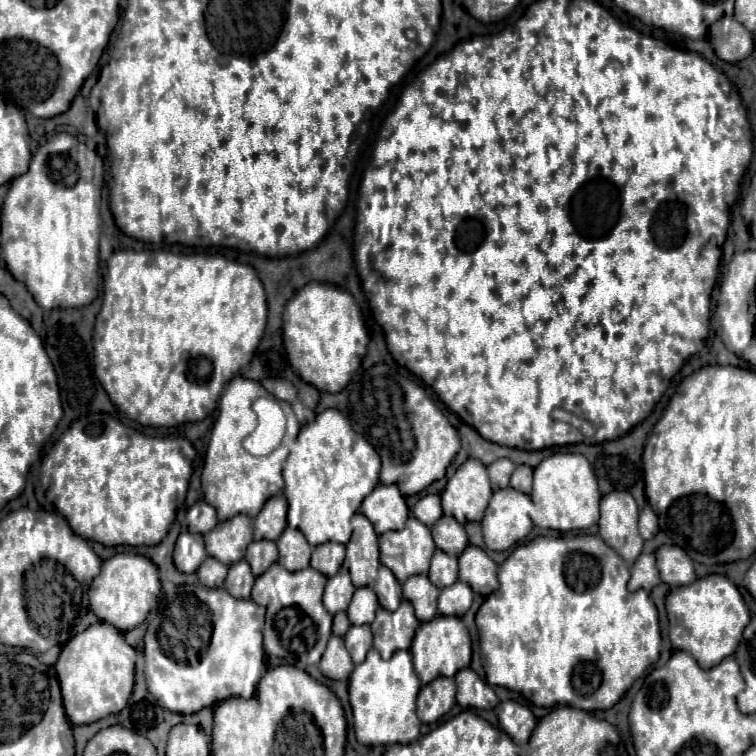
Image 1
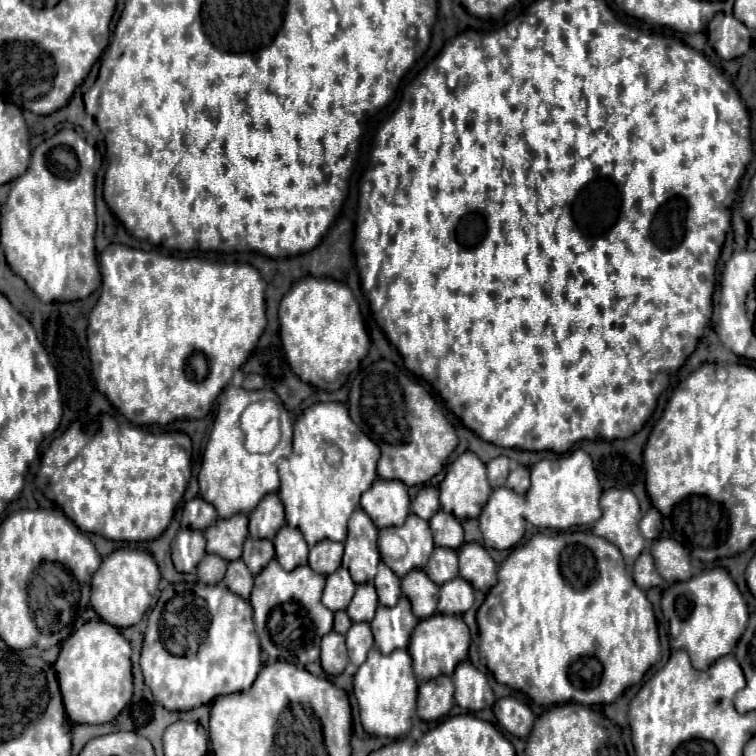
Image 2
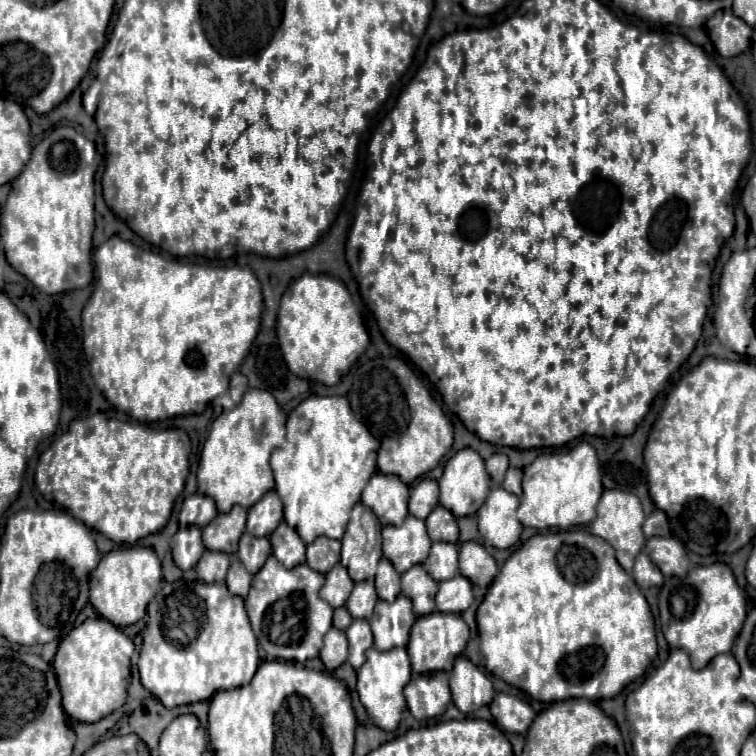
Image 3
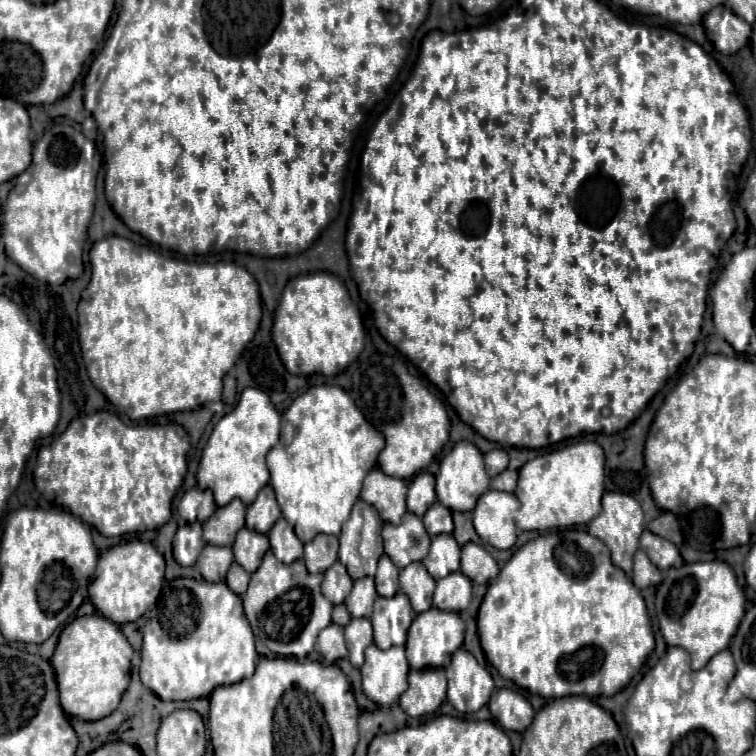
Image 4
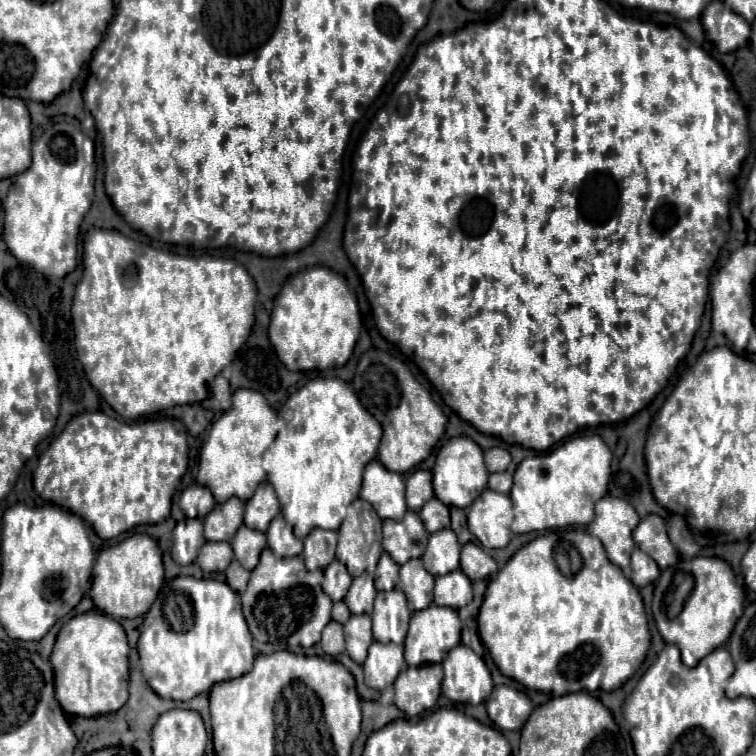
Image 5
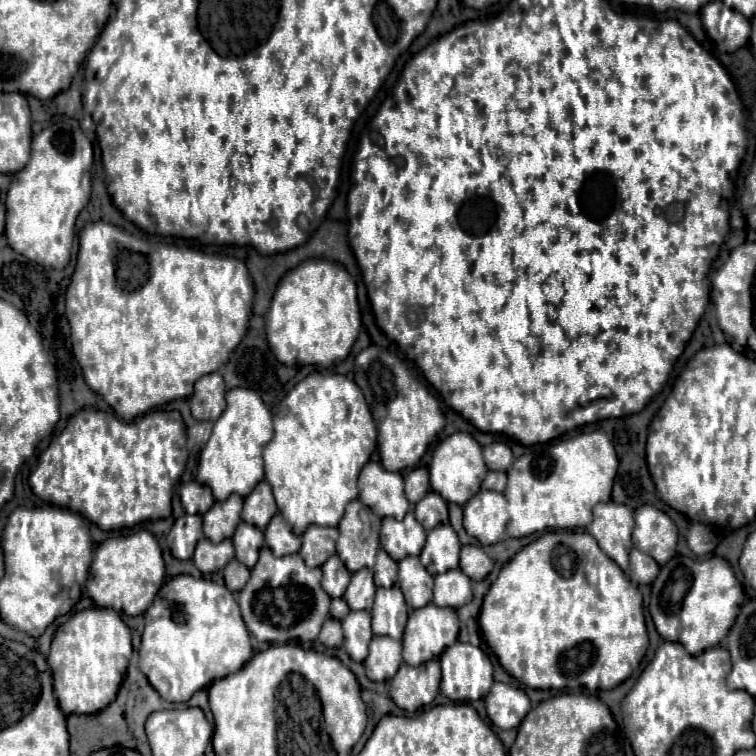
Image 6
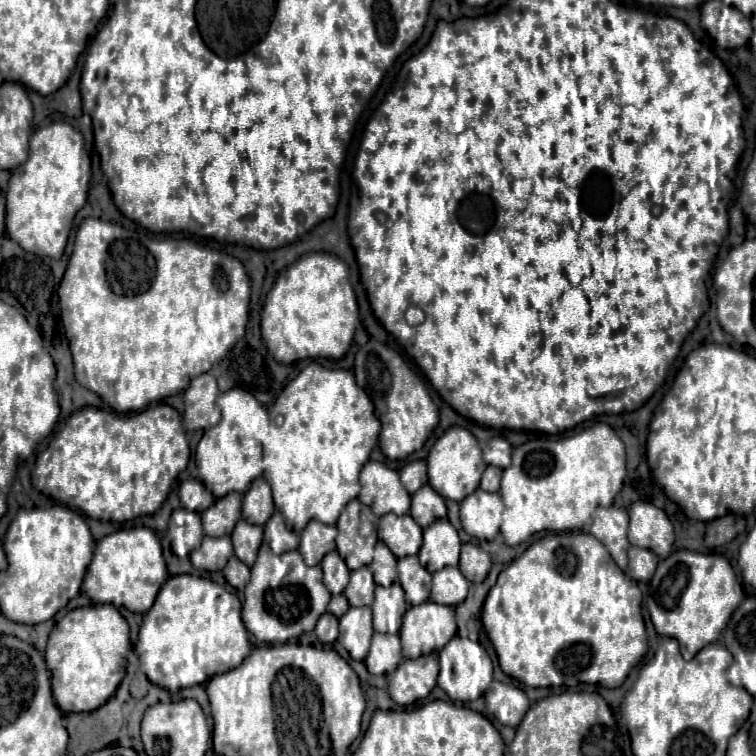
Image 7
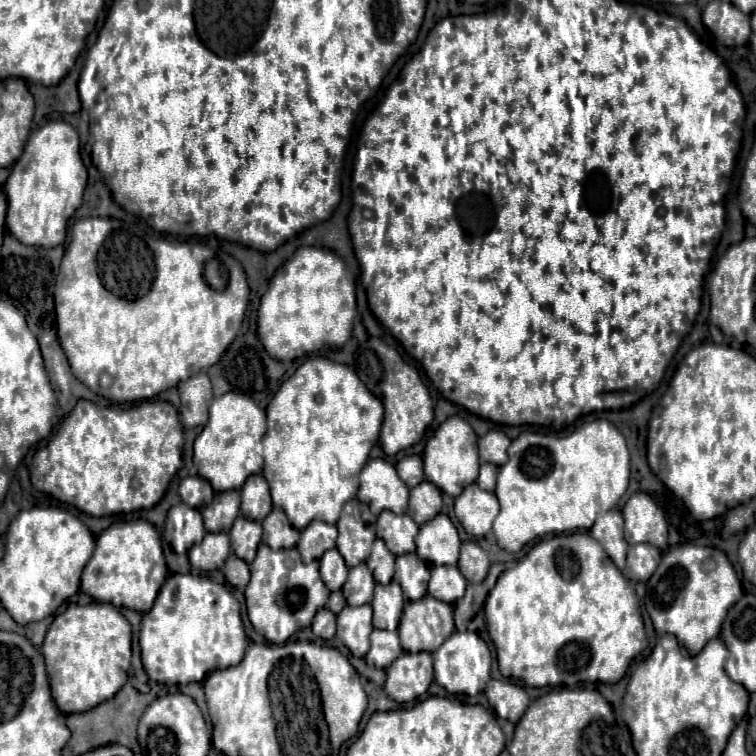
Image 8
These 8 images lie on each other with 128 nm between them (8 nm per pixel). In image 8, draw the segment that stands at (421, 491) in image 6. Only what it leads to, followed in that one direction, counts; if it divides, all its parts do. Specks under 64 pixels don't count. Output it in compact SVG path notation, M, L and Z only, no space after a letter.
M404 456L396 464L396 470L408 488L414 488L416 484L420 484L424 480L424 468L422 468L420 456Z

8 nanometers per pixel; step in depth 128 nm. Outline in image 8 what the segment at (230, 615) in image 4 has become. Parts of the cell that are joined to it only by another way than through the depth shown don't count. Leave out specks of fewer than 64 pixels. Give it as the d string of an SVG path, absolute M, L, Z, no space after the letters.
M172 574L160 588L150 612L142 618L142 664L150 680L162 684L202 682L210 672L240 664L248 638L240 618L240 604L224 584L202 576Z

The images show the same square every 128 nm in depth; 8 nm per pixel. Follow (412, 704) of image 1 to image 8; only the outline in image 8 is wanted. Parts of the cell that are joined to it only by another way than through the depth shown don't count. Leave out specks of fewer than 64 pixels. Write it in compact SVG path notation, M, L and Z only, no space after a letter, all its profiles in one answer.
M372 630L370 636L370 650L364 656L370 668L388 668L396 656L402 654L402 646L398 642L398 632L388 630Z

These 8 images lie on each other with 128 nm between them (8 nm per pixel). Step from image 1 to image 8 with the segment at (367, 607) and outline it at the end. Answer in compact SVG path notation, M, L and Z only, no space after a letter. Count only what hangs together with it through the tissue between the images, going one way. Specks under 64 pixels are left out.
M358 564L358 566L350 568L350 574L342 588L342 594L348 602L348 606L360 606L360 604L372 602L374 578L372 578L372 572L368 572L366 564Z

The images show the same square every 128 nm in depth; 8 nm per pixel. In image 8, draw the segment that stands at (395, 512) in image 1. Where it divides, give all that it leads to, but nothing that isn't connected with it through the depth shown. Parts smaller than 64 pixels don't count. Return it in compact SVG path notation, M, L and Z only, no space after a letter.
M368 460L360 472L358 500L368 504L372 514L384 510L406 512L408 486L396 474L396 468L386 460Z

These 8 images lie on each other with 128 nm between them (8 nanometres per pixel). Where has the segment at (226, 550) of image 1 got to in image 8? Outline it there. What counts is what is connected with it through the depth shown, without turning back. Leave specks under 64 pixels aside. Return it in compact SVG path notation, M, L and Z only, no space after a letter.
M228 490L214 496L212 504L202 510L206 532L228 532L240 514L240 492Z

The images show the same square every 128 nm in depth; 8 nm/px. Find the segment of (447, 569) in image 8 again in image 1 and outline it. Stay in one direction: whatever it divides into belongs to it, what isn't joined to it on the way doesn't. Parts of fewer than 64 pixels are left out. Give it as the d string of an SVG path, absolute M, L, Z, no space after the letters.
M456 582L440 590L438 614L462 618L468 612L470 604L472 604L472 588L468 588L468 584L464 582Z

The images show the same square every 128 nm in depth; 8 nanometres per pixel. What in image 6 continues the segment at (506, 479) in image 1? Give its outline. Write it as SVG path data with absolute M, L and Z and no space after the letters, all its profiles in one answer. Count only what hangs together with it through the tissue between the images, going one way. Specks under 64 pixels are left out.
M492 442L484 446L484 460L490 470L508 470L514 462L512 450L502 442Z

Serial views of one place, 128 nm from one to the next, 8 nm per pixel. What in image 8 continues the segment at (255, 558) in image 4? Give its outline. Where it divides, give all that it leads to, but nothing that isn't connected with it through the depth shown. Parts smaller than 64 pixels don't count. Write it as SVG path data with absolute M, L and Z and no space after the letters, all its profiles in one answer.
M238 516L228 536L232 540L234 554L240 556L242 560L246 560L246 564L250 564L256 556L256 548L262 538L262 524L248 520L244 516Z

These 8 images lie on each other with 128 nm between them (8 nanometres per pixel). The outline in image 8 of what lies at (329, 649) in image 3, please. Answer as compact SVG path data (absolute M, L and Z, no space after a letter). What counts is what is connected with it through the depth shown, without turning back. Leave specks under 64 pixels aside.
M322 608L320 612L316 612L314 622L312 622L312 632L318 638L330 640L336 634L336 616L332 612L328 612L328 608Z

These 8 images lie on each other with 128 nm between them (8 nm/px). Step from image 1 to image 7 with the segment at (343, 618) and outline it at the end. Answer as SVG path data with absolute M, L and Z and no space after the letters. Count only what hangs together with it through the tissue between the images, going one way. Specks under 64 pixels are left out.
M340 594L340 596L332 596L332 600L330 600L330 604L328 604L328 612L332 612L334 616L342 616L346 610L350 608L350 604L348 604L348 600Z

